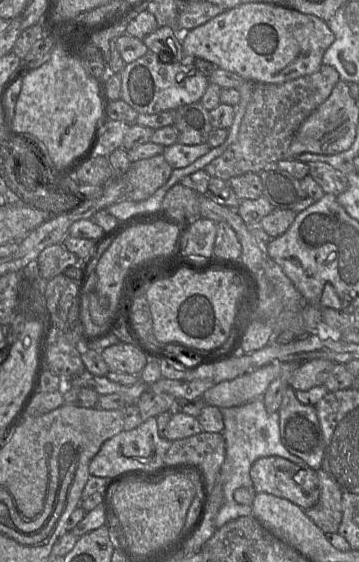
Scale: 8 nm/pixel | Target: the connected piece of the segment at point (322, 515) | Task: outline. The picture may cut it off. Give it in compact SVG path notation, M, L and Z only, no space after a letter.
M322 470L316 471L320 482L320 498L311 508L304 510L325 534L337 533L342 521L342 492Z

